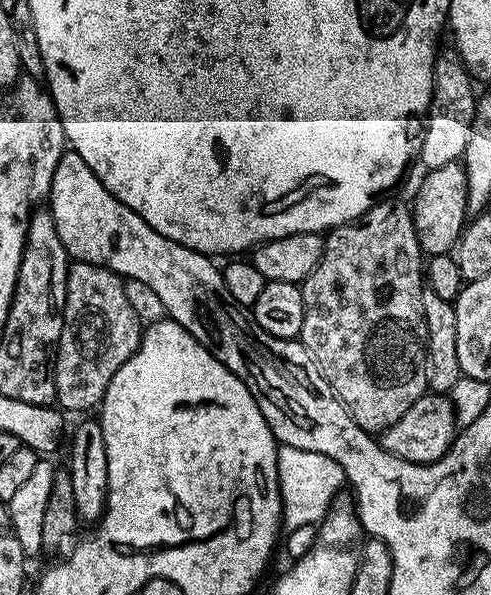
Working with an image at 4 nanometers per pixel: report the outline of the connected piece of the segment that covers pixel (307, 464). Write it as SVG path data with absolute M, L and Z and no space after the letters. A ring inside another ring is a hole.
M281 445L277 450L277 482L281 496L281 523L289 531L324 521L347 485L343 467L339 467L331 455L303 451L303 447L290 445Z

